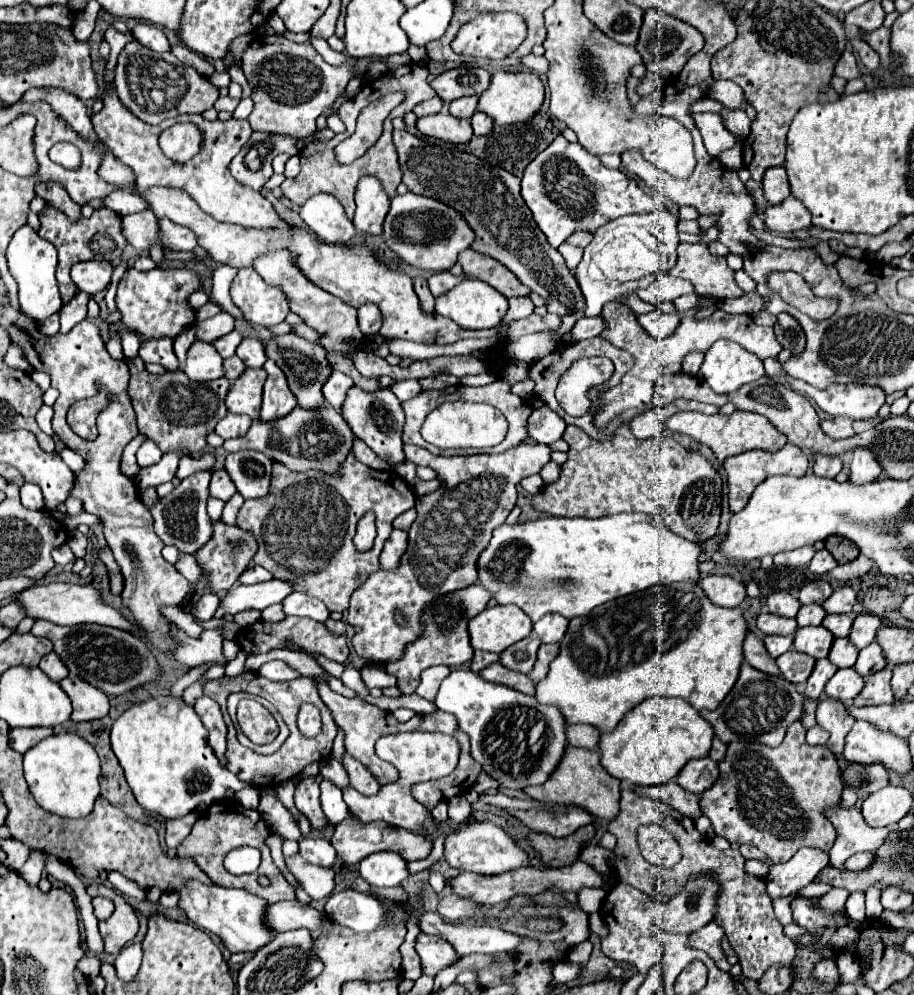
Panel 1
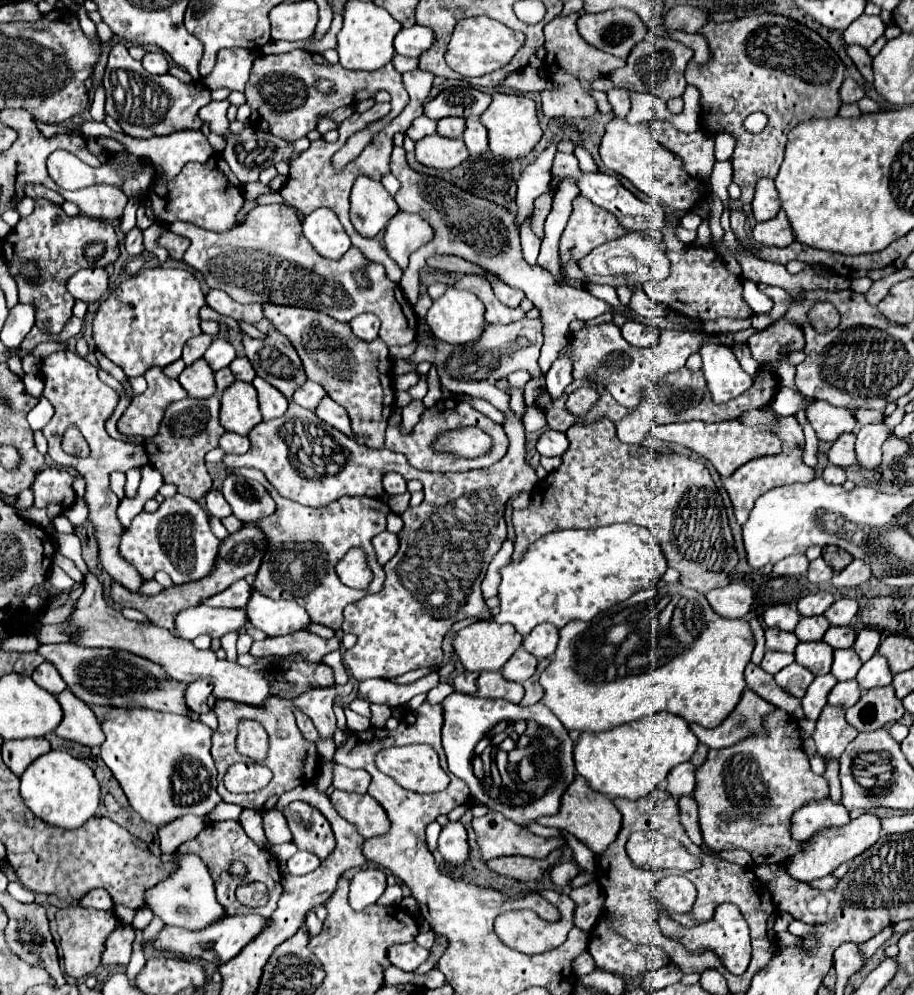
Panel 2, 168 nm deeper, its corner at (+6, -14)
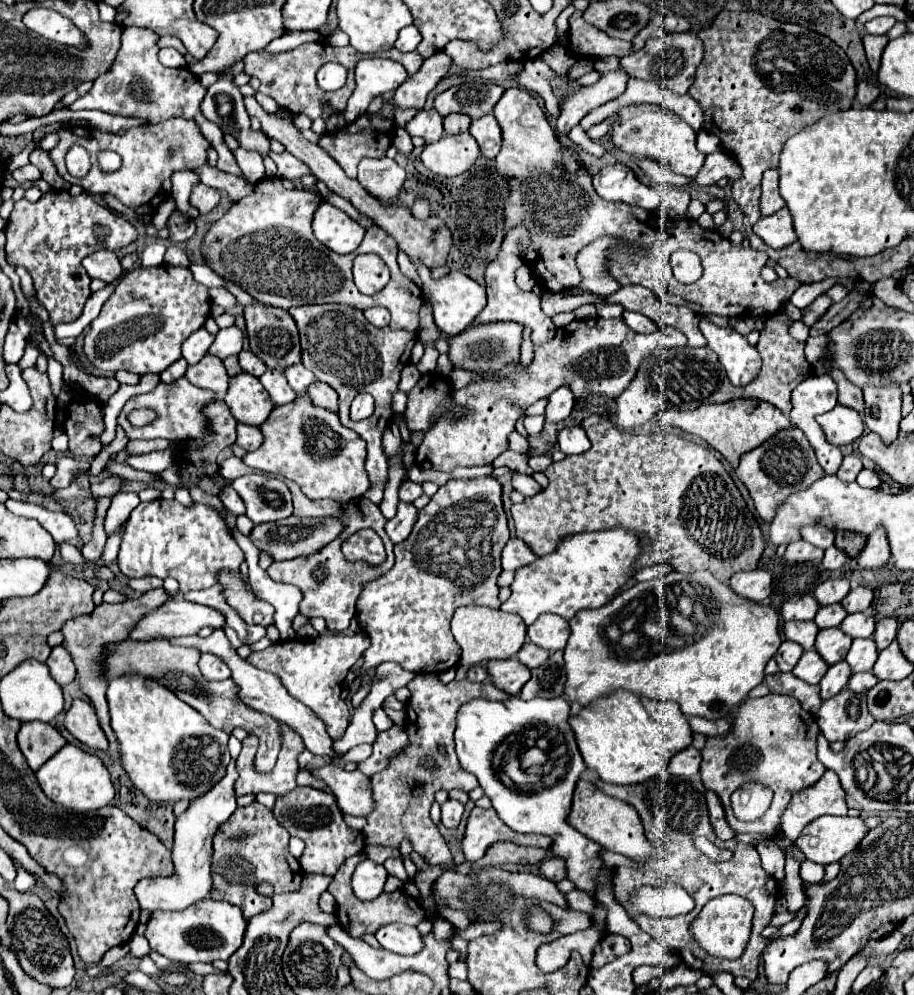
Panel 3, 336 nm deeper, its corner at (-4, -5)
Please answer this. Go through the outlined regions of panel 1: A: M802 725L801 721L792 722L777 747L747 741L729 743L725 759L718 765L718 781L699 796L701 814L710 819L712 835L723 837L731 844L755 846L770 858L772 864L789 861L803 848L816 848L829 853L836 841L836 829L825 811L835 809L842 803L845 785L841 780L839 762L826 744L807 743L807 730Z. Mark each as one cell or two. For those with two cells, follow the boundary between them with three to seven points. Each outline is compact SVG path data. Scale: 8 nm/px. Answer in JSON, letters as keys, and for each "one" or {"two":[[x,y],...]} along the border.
{"A":"one"}

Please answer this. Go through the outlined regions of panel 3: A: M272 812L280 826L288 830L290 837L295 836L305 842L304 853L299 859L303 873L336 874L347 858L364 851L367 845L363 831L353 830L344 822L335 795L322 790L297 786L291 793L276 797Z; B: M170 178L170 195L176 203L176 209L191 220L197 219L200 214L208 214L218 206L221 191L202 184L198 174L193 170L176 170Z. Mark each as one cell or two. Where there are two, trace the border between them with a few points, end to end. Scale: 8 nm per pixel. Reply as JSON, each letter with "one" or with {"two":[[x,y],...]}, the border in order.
{"A":"one","B":{"two":[[199,181],[192,188],[188,201],[200,213]]}}

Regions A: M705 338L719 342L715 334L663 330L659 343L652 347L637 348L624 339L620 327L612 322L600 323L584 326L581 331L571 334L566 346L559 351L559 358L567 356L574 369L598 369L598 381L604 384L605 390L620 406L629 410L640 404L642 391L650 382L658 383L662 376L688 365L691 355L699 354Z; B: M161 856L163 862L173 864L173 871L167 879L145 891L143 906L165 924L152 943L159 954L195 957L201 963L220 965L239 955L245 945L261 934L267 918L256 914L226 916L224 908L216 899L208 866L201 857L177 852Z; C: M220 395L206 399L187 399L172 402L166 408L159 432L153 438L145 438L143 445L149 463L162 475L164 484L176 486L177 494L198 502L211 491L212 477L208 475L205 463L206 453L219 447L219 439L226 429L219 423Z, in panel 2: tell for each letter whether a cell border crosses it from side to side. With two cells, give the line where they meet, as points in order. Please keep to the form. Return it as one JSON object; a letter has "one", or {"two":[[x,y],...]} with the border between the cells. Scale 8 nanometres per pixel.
{"A":"one","B":{"two":[[225,916],[199,930],[190,930],[180,926],[165,924]]},"C":"one"}

